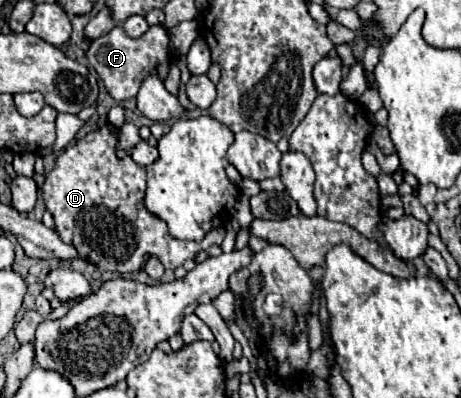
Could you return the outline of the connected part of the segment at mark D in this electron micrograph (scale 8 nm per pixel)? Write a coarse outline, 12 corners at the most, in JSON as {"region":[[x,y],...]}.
{"region":[[117,130],[67,146],[41,186],[63,242],[101,270],[175,270],[221,246],[171,240]]}

